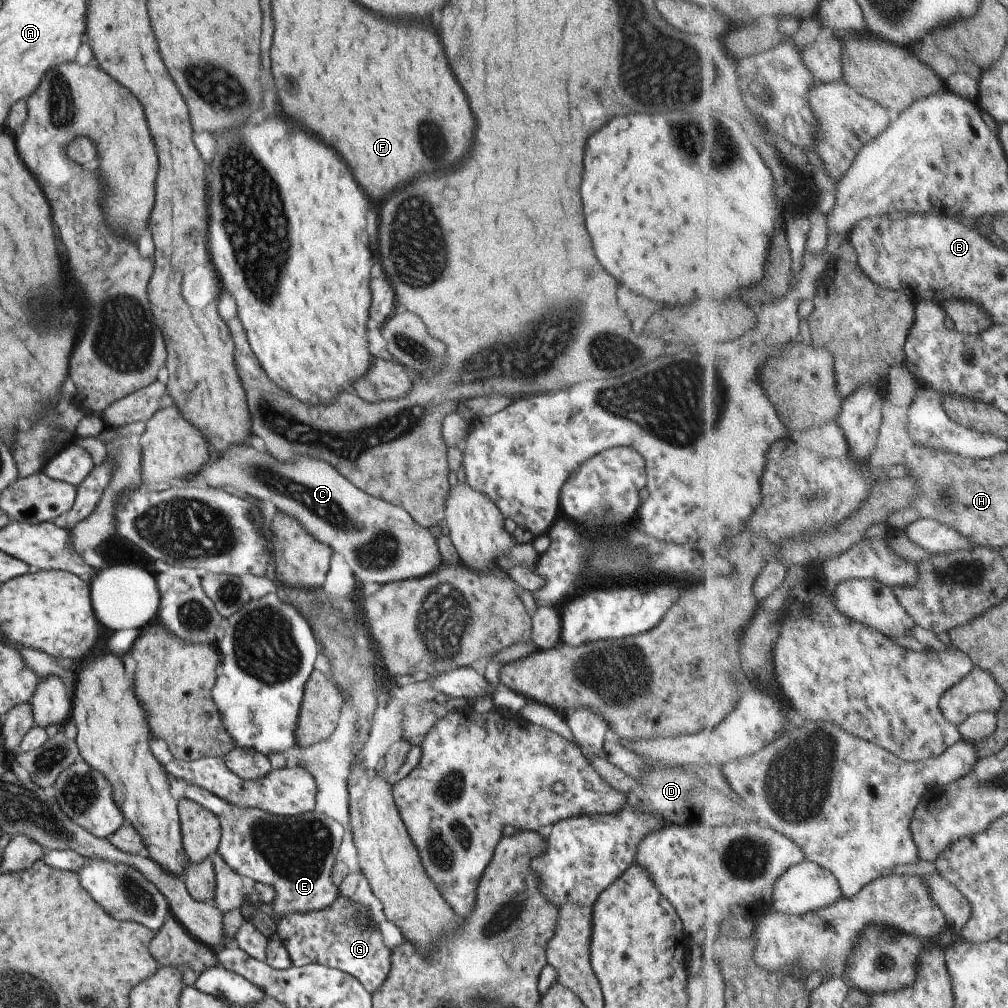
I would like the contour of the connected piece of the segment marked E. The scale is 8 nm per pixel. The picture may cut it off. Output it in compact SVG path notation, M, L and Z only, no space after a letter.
M180 780L180 784L184 784L184 798L204 806L206 810L217 816L221 826L221 840L217 853L222 856L222 860L236 874L252 878L255 882L263 882L274 888L276 898L272 900L270 906L272 906L272 910L278 918L288 916L292 912L298 912L298 914L318 912L318 910L330 908L338 900L340 896L338 887L332 882L330 875L345 832L340 822L336 822L334 818L315 810L306 814L285 817L255 808L238 808L238 806L232 806L228 801L218 798L218 796L203 788L186 784L184 780Z

